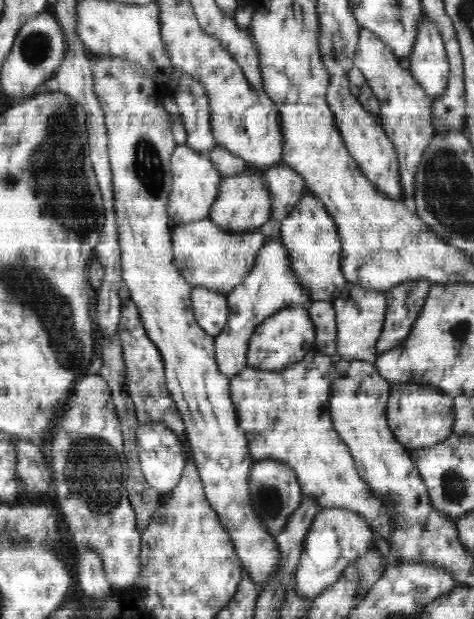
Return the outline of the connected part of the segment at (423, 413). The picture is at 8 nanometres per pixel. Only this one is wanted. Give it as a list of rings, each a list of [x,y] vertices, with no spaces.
[[[398,383],[391,386],[387,404],[387,424],[394,438],[409,450],[427,449],[446,440],[453,432],[454,397],[440,389],[420,383]]]

